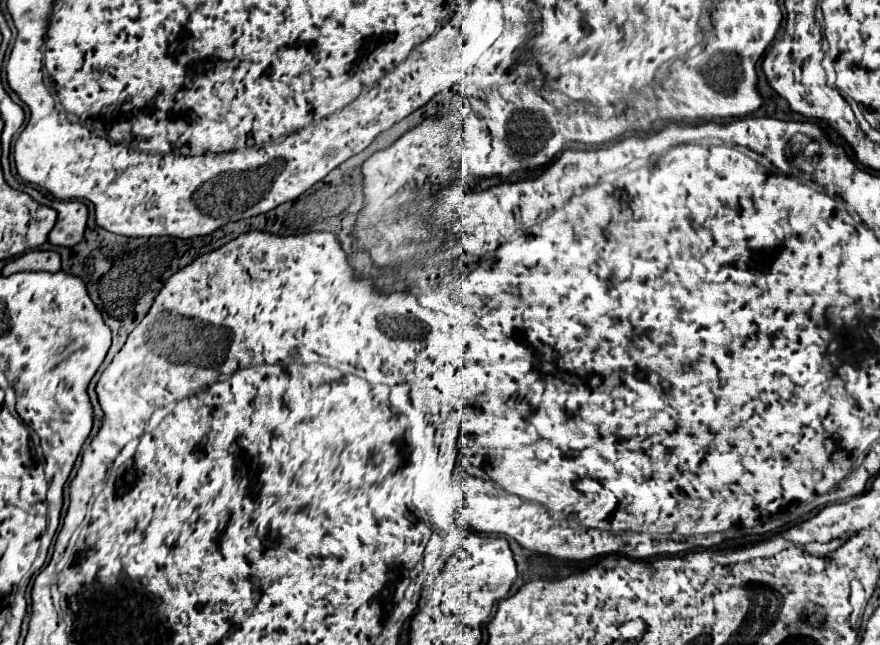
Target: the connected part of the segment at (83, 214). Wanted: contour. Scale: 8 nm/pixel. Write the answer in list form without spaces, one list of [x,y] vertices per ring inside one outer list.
[[[25,190],[33,200],[37,200],[39,204],[51,206],[59,212],[57,224],[49,234],[49,242],[53,246],[75,246],[83,240],[83,232],[85,232],[85,224],[87,224],[87,206],[77,200],[61,201],[47,200],[39,190]]]

